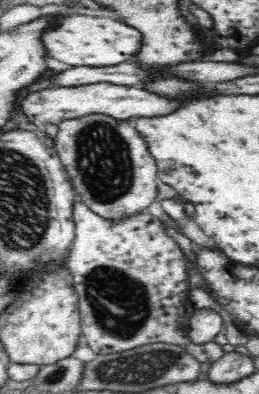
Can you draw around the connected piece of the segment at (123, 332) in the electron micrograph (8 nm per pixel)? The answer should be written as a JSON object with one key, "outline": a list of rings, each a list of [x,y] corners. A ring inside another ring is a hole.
{"outline":[[[72,202],[72,218],[76,224],[76,236],[68,252],[66,270],[72,274],[72,284],[78,294],[82,314],[82,336],[94,354],[118,354],[150,344],[172,344],[184,348],[198,362],[222,360],[226,350],[214,340],[196,344],[188,336],[188,320],[196,312],[188,298],[192,290],[188,258],[182,248],[166,234],[162,222],[152,214],[136,214],[120,222],[108,222],[94,214],[88,204]]]}

